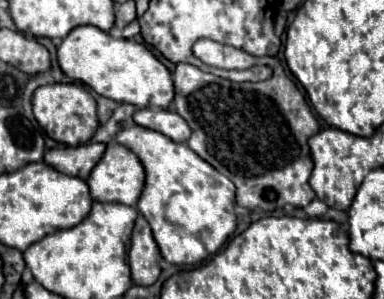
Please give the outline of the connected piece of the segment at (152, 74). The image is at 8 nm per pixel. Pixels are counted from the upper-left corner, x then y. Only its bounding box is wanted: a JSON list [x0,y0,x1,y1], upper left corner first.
[58,26,174,108]

